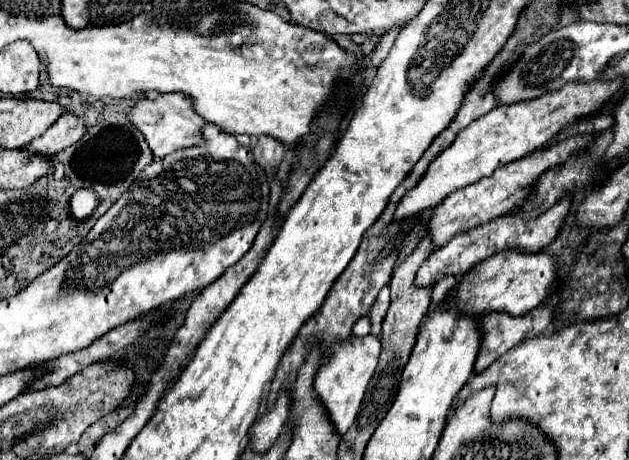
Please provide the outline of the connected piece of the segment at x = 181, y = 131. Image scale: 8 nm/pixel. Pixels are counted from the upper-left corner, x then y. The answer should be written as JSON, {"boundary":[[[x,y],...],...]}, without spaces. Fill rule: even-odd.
{"boundary":[[[170,93],[170,95],[158,95],[156,99],[138,99],[128,113],[130,123],[146,137],[146,143],[150,145],[154,157],[164,157],[176,149],[194,147],[200,139],[200,129],[204,125],[202,117],[192,109],[192,101],[184,97],[182,93]]]}

